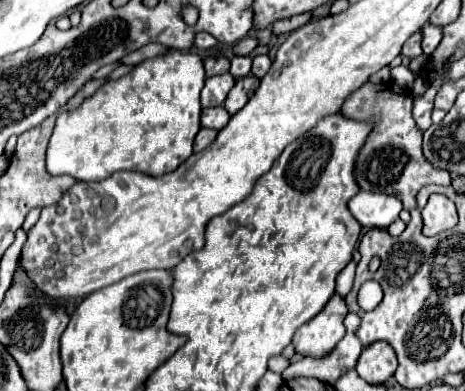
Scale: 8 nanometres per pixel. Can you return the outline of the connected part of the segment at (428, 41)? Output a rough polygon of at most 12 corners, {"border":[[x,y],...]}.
{"border":[[429,23],[421,29],[423,53],[429,57],[441,41],[441,29]]}

